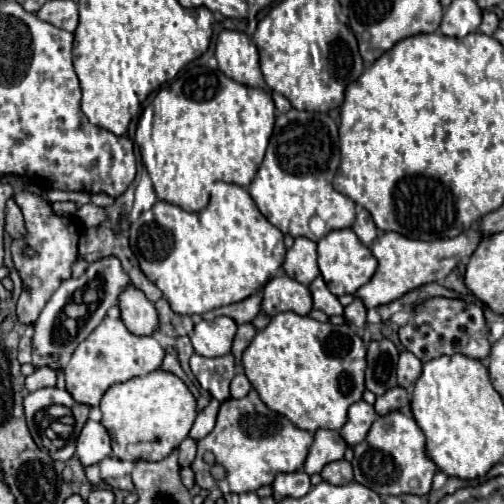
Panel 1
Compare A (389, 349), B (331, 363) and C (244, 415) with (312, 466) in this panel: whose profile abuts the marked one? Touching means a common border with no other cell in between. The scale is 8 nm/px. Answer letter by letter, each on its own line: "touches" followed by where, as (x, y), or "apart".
A: apart
B: touches (325, 429)
C: touches (308, 450)

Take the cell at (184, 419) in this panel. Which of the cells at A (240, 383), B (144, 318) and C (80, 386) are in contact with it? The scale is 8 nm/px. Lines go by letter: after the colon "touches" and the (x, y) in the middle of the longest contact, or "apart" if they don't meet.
A: apart
B: apart
C: touches (126, 381)

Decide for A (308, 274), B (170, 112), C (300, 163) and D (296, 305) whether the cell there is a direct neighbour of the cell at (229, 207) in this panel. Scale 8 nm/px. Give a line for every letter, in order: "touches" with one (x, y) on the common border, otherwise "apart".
A: touches (283, 260)
B: touches (208, 197)
C: touches (262, 213)
D: touches (269, 281)

